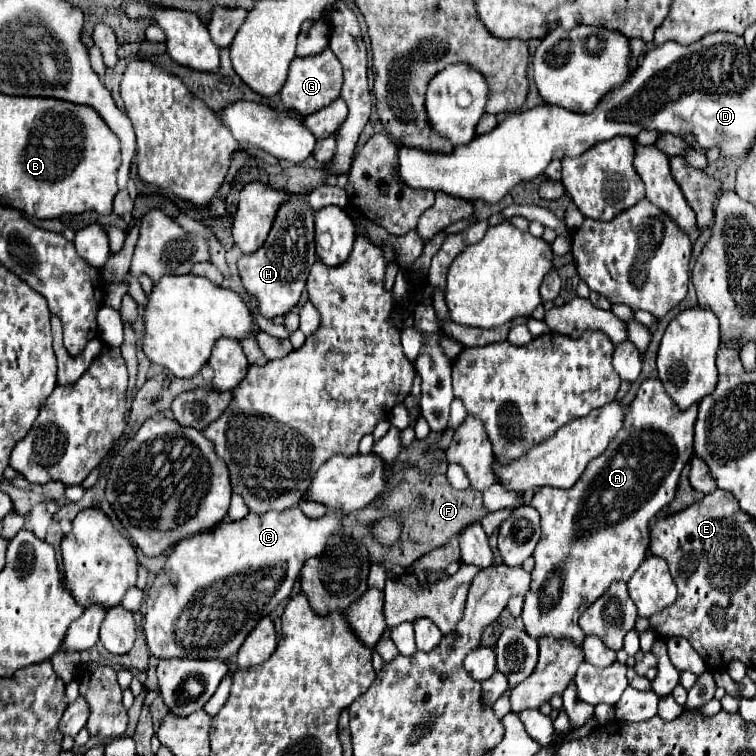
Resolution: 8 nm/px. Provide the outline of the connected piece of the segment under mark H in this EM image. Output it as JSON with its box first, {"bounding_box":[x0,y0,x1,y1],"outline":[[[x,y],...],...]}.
{"bounding_box":[237,197,317,319],"outline":[[[291,197],[279,209],[273,229],[267,241],[263,243],[263,247],[251,255],[243,255],[237,261],[237,267],[239,267],[239,277],[243,281],[243,289],[253,299],[257,299],[259,313],[265,319],[273,319],[277,315],[289,313],[299,303],[311,265],[315,261],[317,257],[315,257],[313,209],[309,207],[307,197]]]}

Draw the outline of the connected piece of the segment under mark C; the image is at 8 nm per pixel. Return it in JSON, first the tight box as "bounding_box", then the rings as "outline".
{"bounding_box":[143,507,343,659],"outline":[[[299,507],[269,511],[263,515],[249,513],[239,521],[223,521],[209,533],[199,533],[179,541],[169,553],[165,567],[157,573],[147,591],[143,631],[151,655],[159,659],[169,657],[193,657],[193,659],[229,659],[233,657],[251,629],[269,615],[281,601],[291,595],[293,583],[301,573],[307,559],[325,551],[327,539],[343,531],[343,515],[329,511],[323,519],[307,519]]]}

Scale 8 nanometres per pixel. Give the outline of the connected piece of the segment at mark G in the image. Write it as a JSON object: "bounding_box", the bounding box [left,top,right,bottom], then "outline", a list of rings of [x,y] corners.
{"bounding_box":[281,47,343,115],"outline":[[[327,47],[323,53],[313,57],[295,57],[289,67],[289,77],[281,89],[281,101],[285,107],[295,109],[299,115],[311,115],[319,111],[321,107],[335,101],[341,93],[343,85],[343,71],[337,57],[333,57],[333,51]]]}

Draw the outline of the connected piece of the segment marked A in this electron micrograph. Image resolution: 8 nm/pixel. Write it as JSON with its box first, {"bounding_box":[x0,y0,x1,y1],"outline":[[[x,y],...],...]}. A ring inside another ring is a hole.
{"bounding_box":[521,379,697,645],"outline":[[[647,379],[625,413],[621,433],[613,437],[601,457],[589,463],[583,477],[571,489],[543,487],[535,493],[529,505],[539,511],[541,541],[533,553],[535,569],[531,571],[531,587],[521,613],[525,631],[531,637],[551,635],[571,639],[577,645],[583,643],[585,633],[577,625],[579,615],[613,581],[629,581],[645,559],[649,519],[675,497],[681,469],[693,453],[695,419],[697,405],[681,413],[669,401],[661,381]],[[553,575],[559,577],[559,597],[545,607],[541,595]]]}

